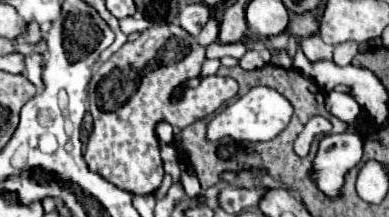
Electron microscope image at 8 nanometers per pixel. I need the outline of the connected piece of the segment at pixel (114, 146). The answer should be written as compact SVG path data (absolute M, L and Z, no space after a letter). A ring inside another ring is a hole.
M160 24L142 32L138 40L124 44L110 60L100 64L90 82L94 130L84 152L88 168L132 194L156 192L162 184L164 168L154 126L158 120L168 120L174 128L184 128L204 116L192 114L192 108L182 108L182 102L172 102L172 94L182 82L200 76L204 60L204 46L192 34L186 34L180 24ZM164 48L168 48L168 64L160 60Z

